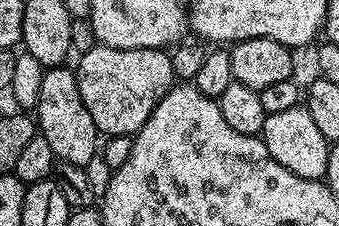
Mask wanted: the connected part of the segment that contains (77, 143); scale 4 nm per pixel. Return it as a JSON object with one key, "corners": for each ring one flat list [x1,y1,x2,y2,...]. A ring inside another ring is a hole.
{"corners":[[48,67,42,75,42,92,34,110,34,120,39,136,50,143,57,162,65,165,85,165,98,155,98,134,86,103,82,103,82,91,78,91,78,79,68,67]]}

